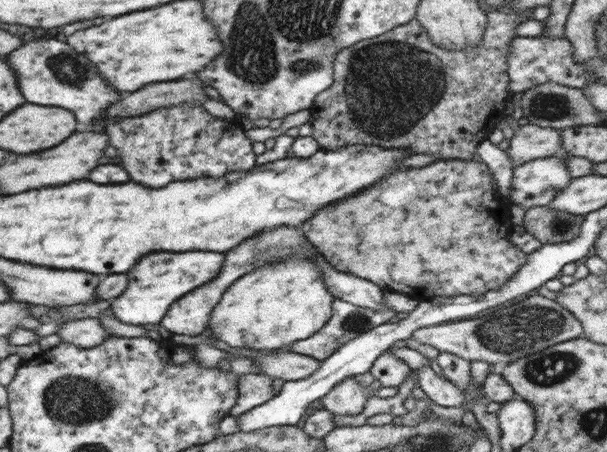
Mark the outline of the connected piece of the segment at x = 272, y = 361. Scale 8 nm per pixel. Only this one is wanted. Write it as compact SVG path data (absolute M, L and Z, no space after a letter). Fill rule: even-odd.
M291 351L277 352L268 356L251 358L258 367L257 374L286 381L297 381L311 375L320 365L319 360L308 358L307 355L299 355Z

